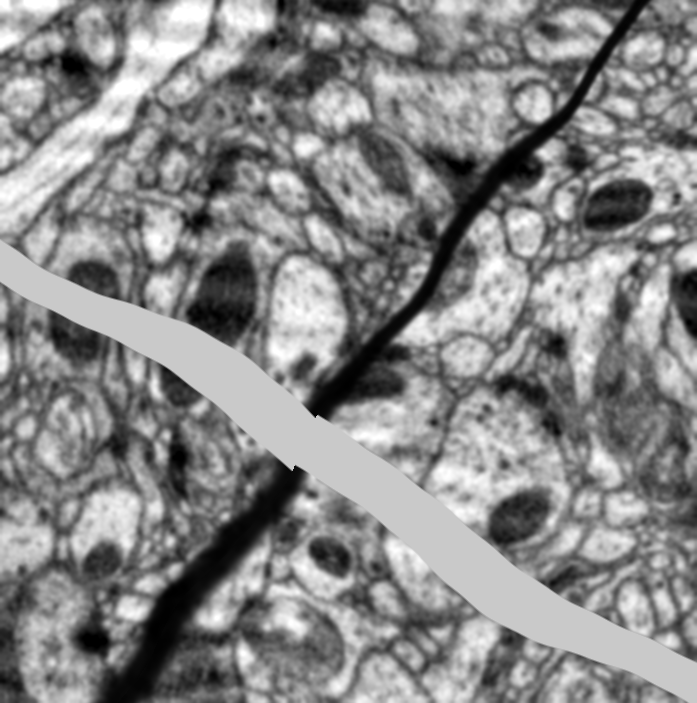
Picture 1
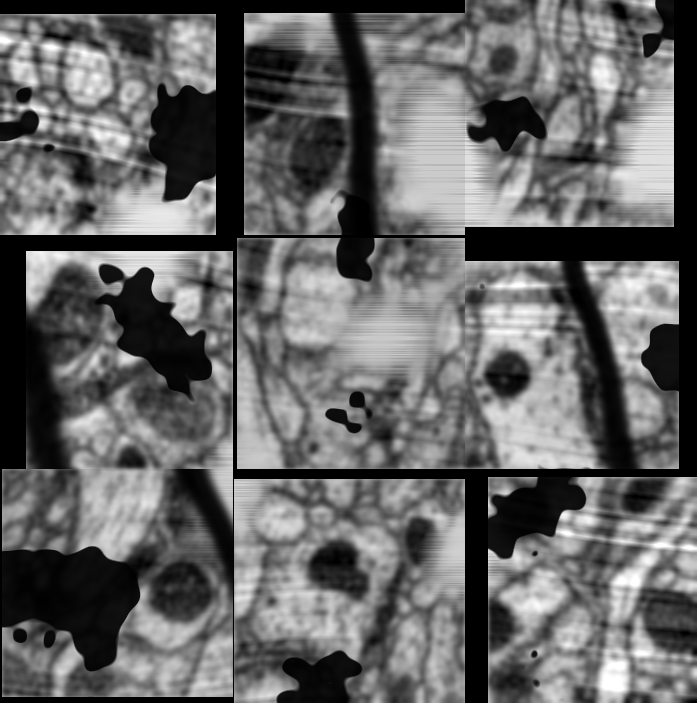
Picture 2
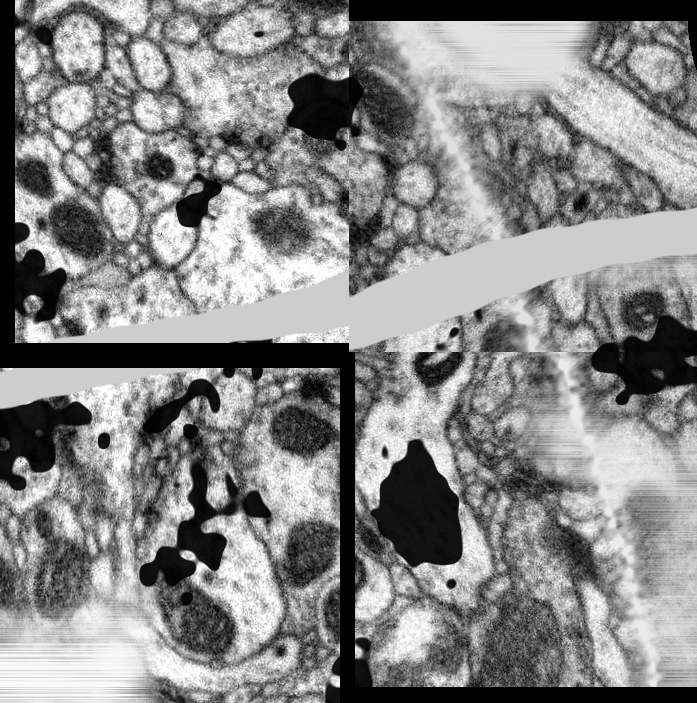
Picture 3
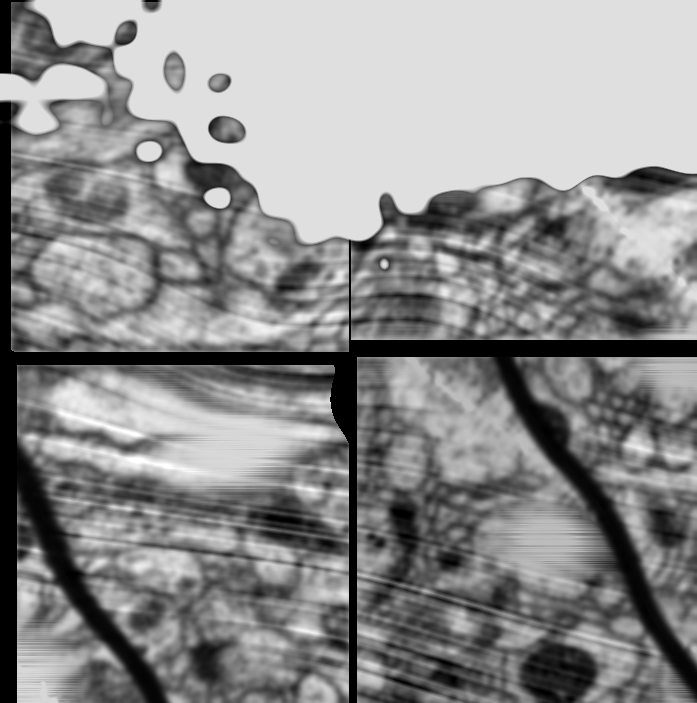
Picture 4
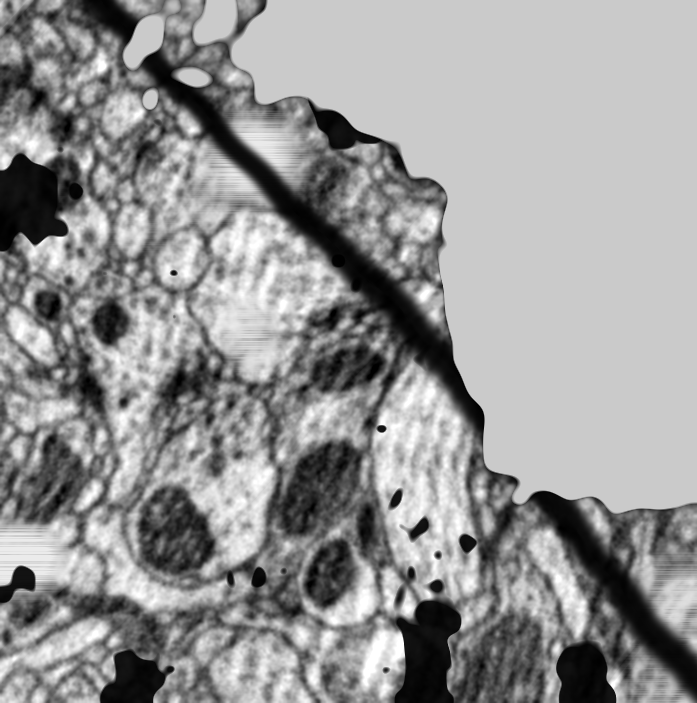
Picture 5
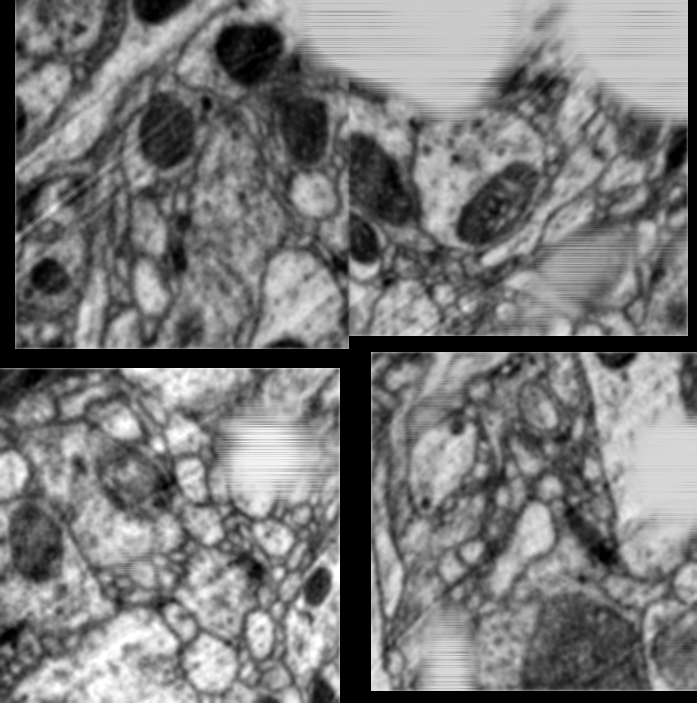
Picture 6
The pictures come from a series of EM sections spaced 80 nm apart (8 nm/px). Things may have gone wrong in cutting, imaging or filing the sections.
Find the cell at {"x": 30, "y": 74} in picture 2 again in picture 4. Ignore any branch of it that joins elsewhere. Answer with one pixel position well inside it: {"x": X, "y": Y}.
{"x": 315, "y": 697}

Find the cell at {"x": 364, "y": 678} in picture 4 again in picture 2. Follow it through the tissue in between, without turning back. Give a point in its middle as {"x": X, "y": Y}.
{"x": 187, "y": 304}

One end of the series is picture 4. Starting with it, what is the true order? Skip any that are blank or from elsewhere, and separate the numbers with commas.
4, 1, 3, 5, 6, 2

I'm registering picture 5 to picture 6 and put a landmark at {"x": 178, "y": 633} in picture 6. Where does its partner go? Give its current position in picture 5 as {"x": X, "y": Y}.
{"x": 209, "y": 235}

